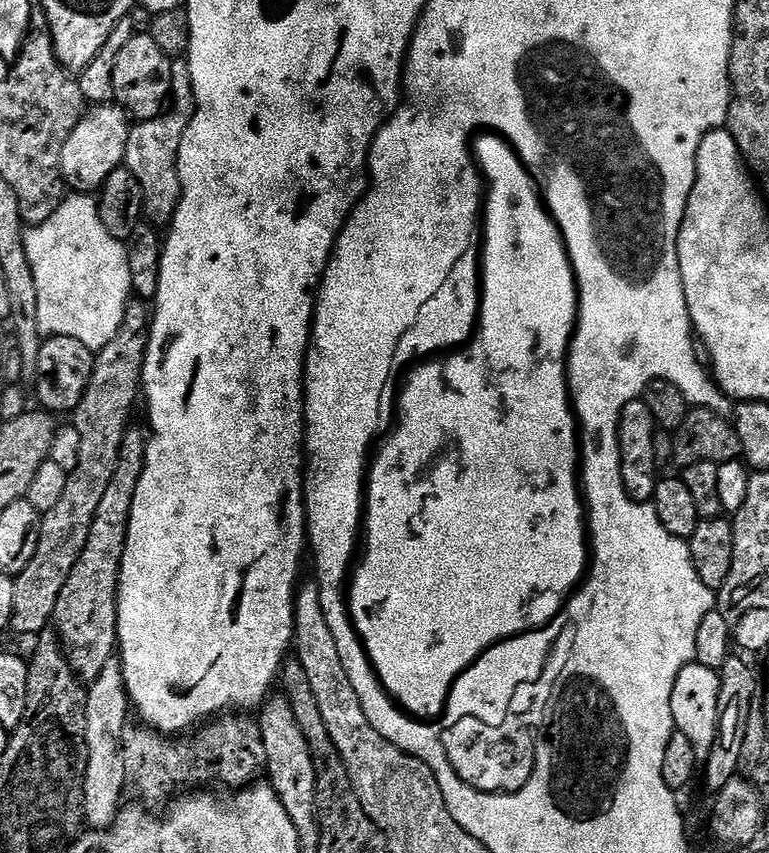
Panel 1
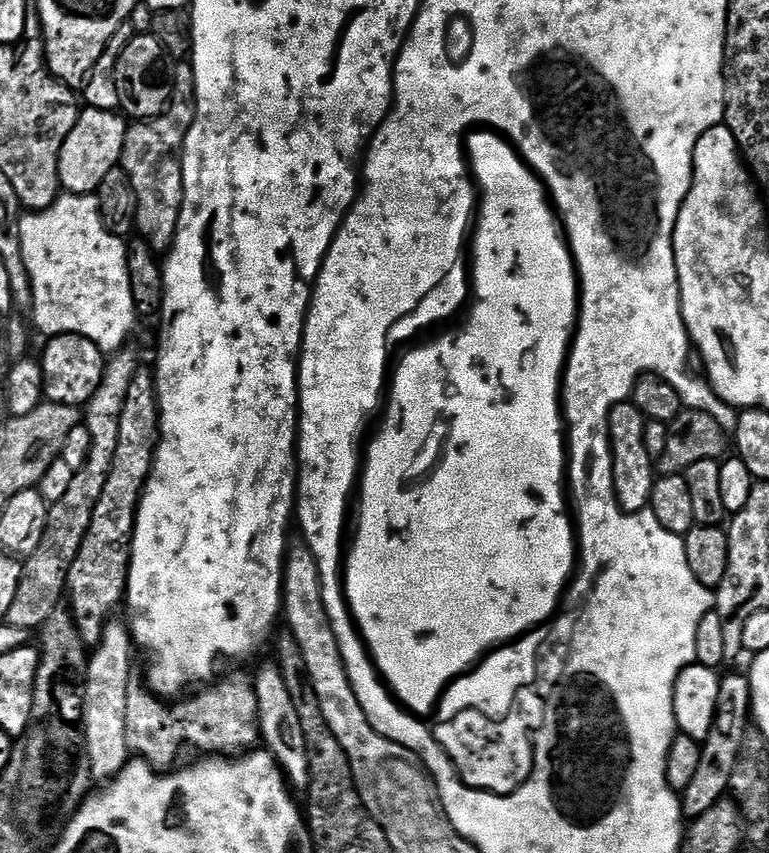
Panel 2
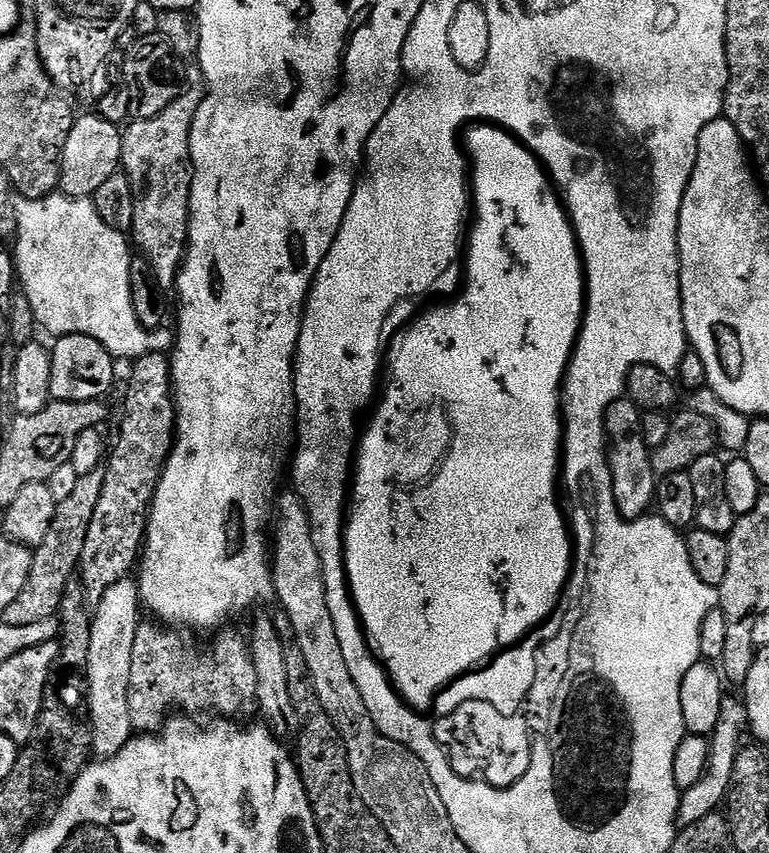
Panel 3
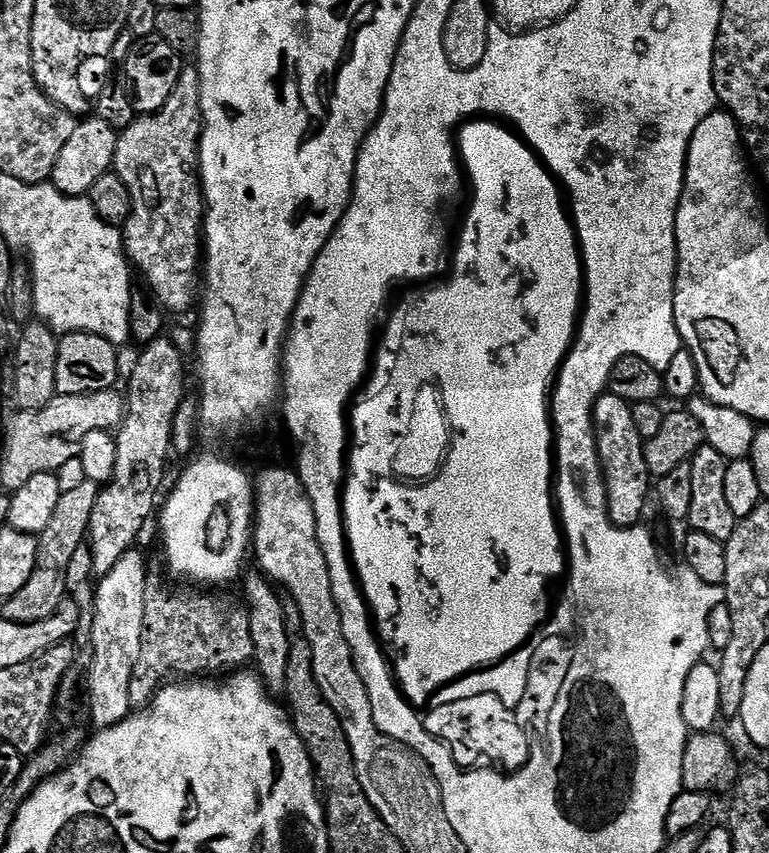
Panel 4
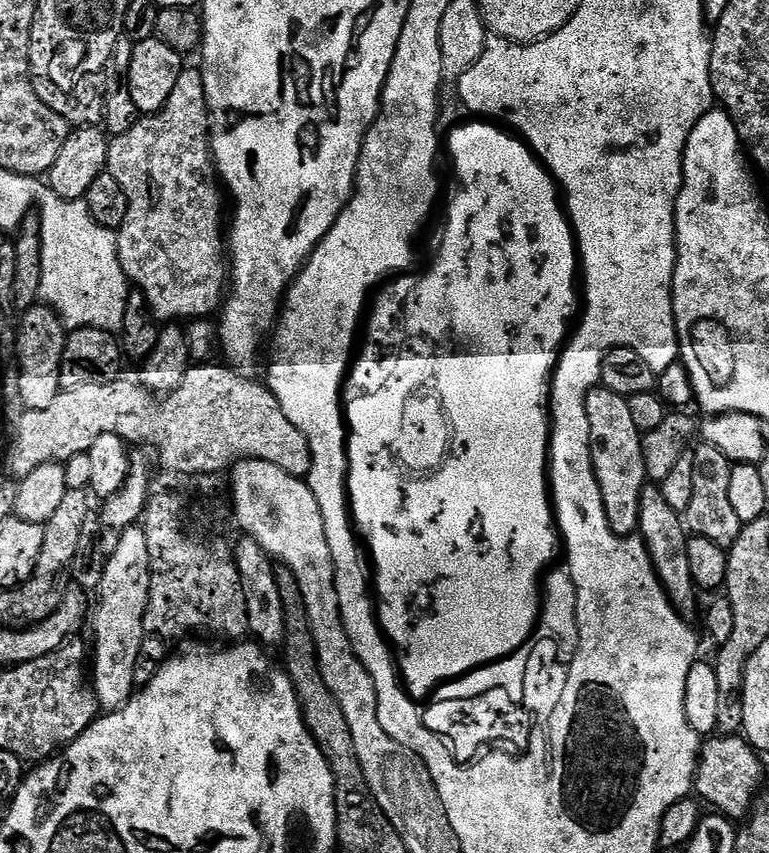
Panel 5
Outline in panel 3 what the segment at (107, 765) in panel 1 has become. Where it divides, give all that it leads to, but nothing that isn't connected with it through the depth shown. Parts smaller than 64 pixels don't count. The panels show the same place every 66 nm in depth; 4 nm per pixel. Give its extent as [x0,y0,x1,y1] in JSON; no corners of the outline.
[86,579,142,758]

